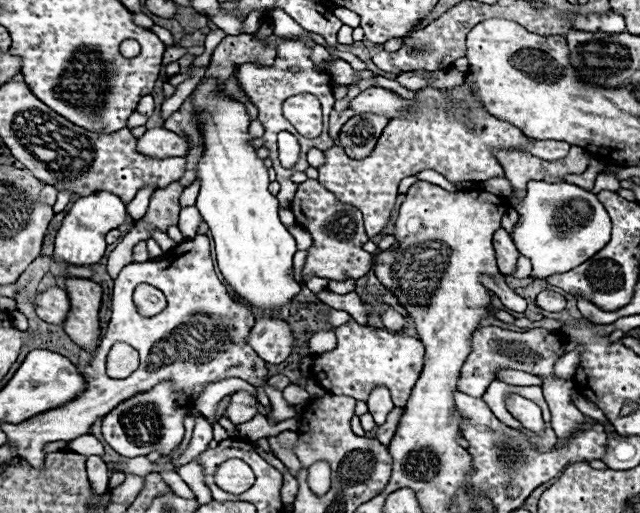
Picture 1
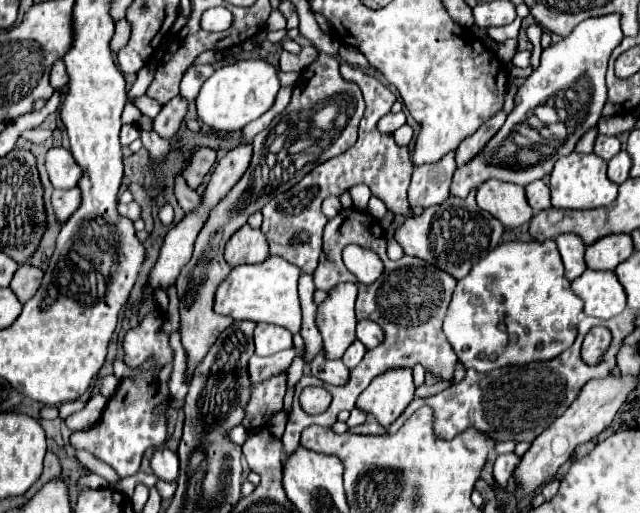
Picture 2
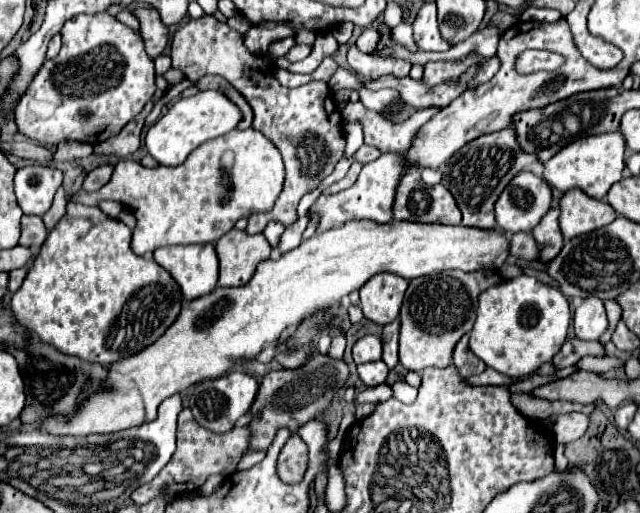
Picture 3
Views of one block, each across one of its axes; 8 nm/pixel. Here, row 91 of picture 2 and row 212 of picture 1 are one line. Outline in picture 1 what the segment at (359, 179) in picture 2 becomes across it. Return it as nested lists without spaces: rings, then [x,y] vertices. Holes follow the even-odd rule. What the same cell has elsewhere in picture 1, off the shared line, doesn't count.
[[[466,84],[438,92],[436,88],[422,88],[422,116],[392,118],[384,128],[382,136],[378,138],[378,144],[372,154],[362,160],[348,158],[342,146],[332,146],[324,150],[324,164],[318,168],[318,182],[328,188],[340,202],[350,204],[364,214],[366,232],[372,238],[386,228],[390,212],[394,208],[398,184],[406,176],[414,176],[422,170],[436,170],[444,174],[450,182],[484,182],[492,176],[498,178],[504,176],[504,168],[496,160],[492,150],[500,148],[518,148],[544,160],[558,160],[568,154],[570,144],[560,140],[526,140],[522,130],[492,116],[480,102],[478,94]],[[456,100],[462,100],[468,106],[468,114],[474,120],[474,128],[468,128],[464,122],[454,120],[450,104]]]

